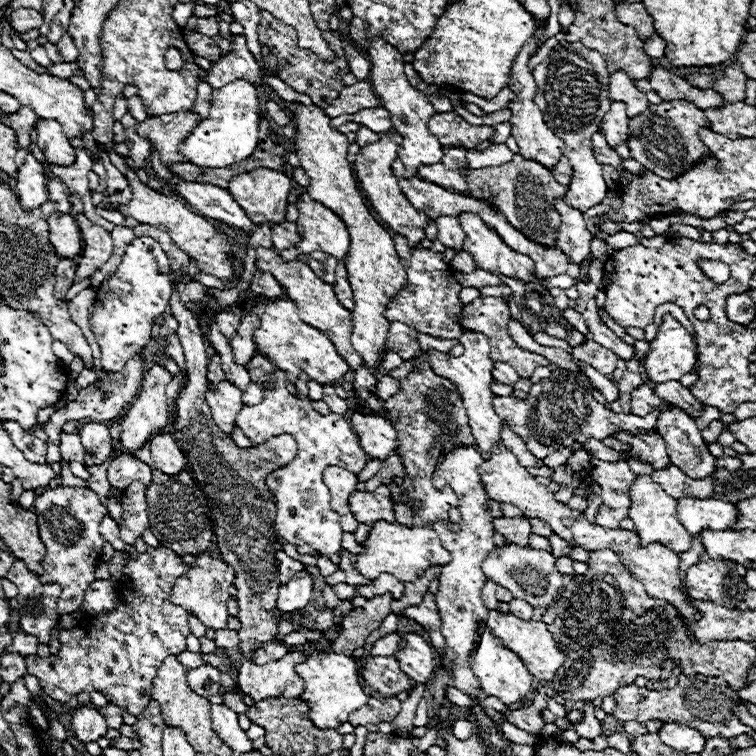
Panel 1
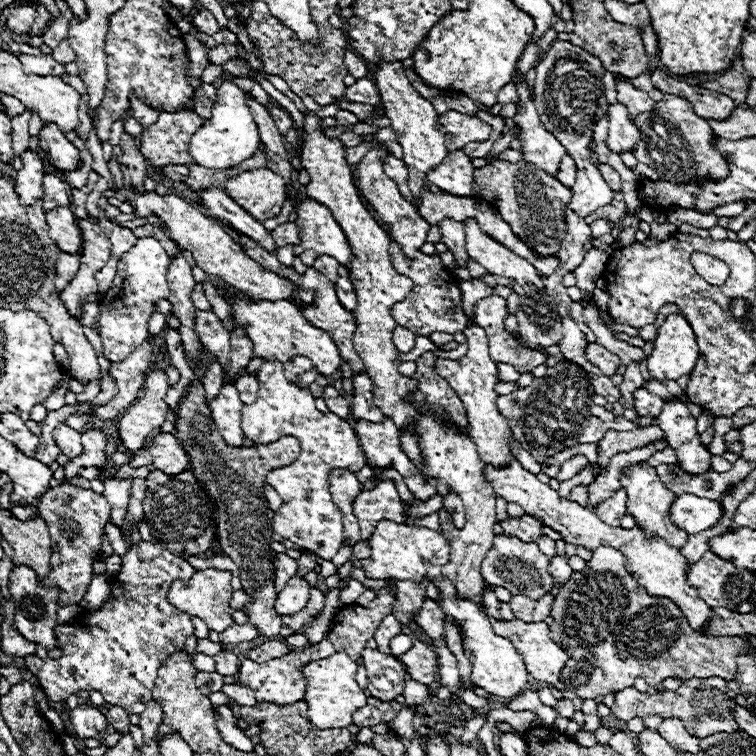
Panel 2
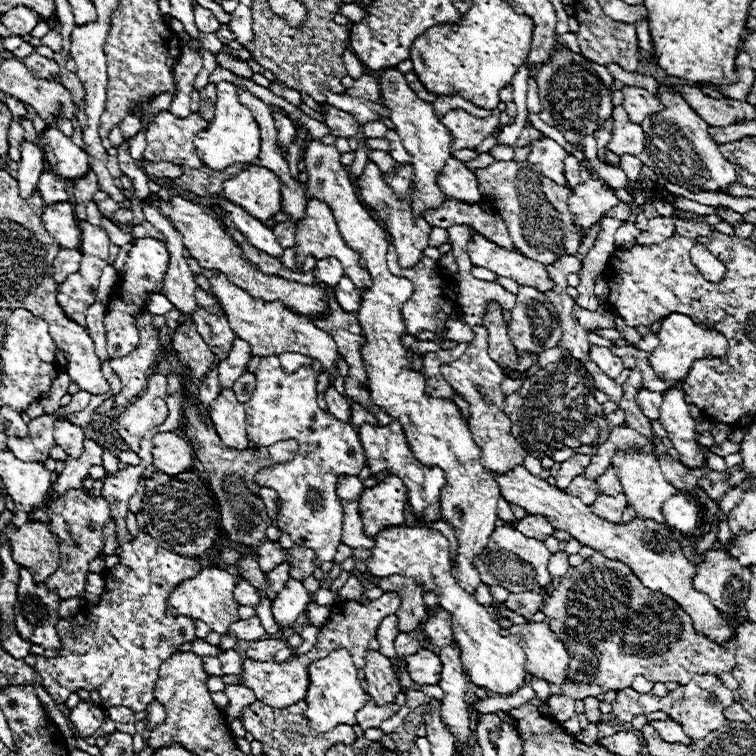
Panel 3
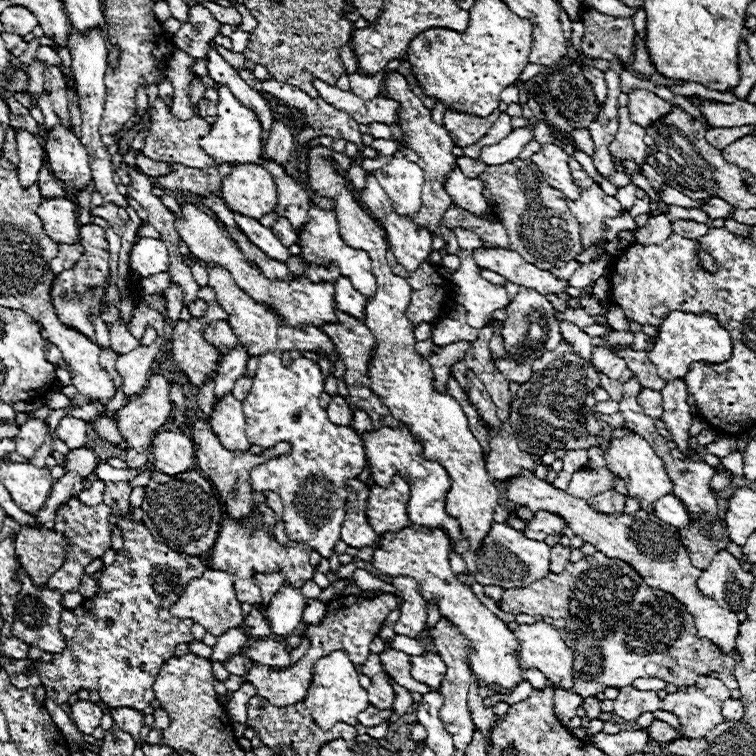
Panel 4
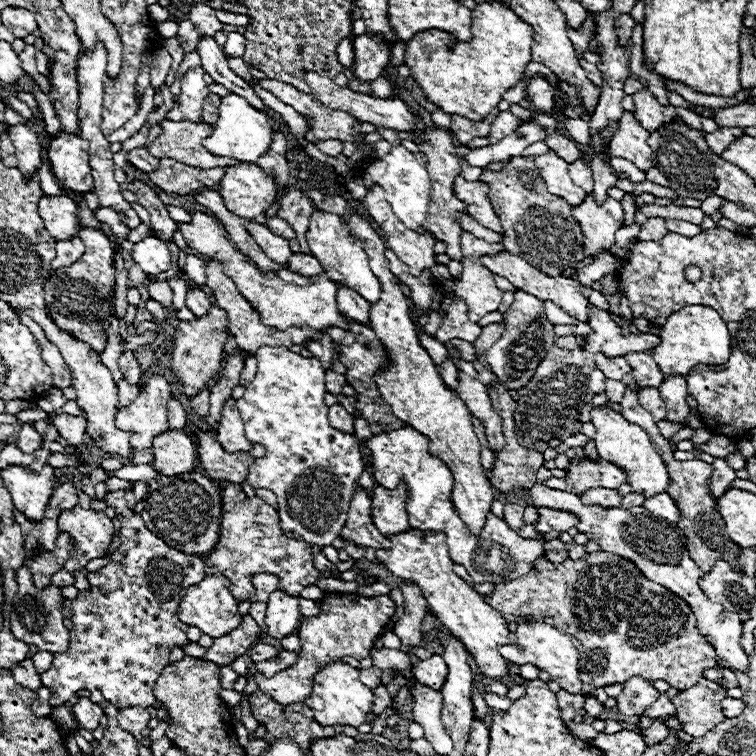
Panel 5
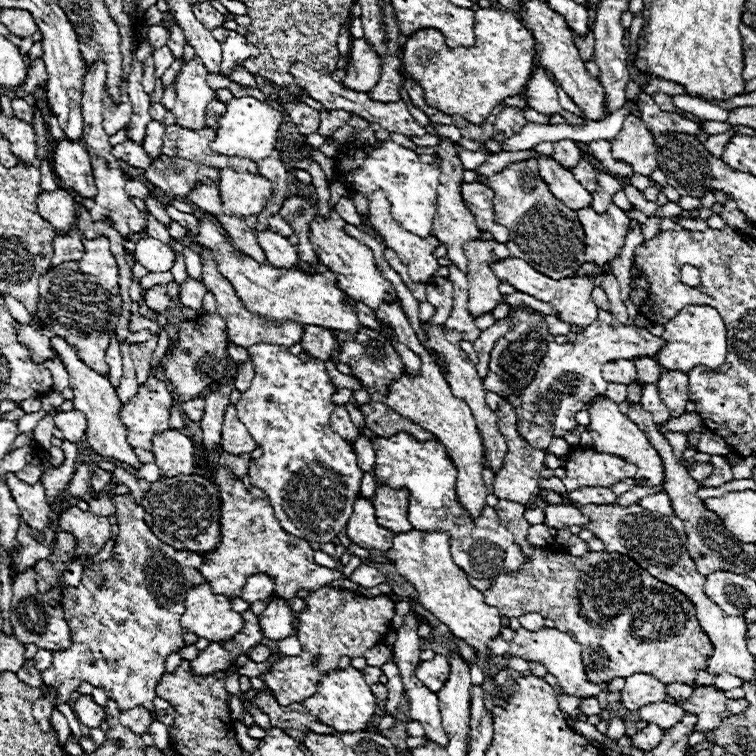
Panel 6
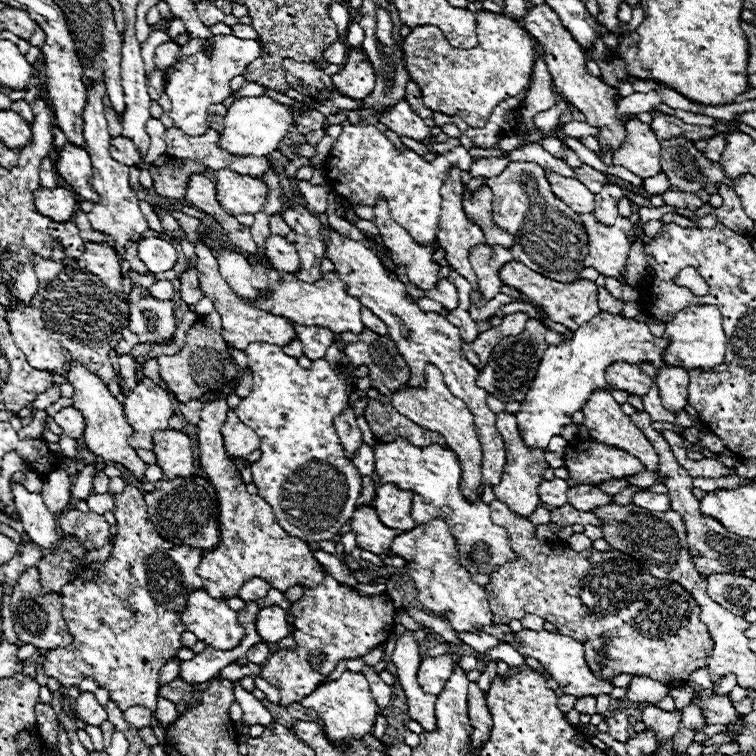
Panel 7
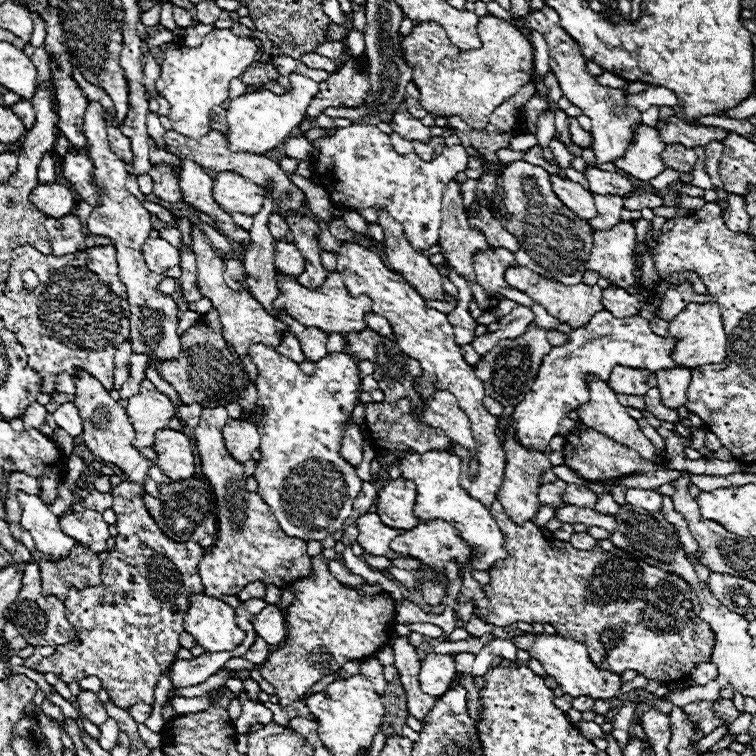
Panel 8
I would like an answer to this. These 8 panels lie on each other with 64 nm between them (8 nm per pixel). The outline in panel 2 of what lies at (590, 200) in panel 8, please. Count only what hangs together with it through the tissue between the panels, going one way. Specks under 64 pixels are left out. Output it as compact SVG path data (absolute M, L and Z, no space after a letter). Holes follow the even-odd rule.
M526 84L518 86L518 94L520 94L520 106L518 106L518 114L514 116L514 122L520 126L524 160L536 164L540 170L556 178L560 160L566 154L566 150L554 138L554 134L550 134L542 126L536 106L530 102L530 92Z

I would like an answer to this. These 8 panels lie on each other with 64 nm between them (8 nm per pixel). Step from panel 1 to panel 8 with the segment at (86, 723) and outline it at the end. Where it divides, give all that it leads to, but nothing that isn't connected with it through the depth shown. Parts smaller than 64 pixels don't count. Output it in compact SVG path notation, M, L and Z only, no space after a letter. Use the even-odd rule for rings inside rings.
M82 690L78 694L78 710L80 710L80 716L82 718L88 718L96 726L100 726L100 724L104 724L108 720L108 714L106 714L104 704L90 690Z

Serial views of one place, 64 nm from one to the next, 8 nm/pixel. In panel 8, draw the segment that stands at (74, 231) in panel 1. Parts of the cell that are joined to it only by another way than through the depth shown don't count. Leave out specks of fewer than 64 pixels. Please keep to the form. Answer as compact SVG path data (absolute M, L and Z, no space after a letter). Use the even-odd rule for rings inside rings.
M40 184L32 190L30 202L42 210L42 214L52 218L62 218L74 208L74 192L62 184Z

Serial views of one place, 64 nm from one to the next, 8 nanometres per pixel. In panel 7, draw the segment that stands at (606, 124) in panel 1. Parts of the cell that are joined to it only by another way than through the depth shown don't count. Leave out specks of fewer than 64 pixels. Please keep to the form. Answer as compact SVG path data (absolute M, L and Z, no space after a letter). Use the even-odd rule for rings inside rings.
M636 118L626 124L626 140L620 150L614 152L612 162L624 166L640 178L650 178L662 172L660 168L660 140L656 138L650 124L644 124Z

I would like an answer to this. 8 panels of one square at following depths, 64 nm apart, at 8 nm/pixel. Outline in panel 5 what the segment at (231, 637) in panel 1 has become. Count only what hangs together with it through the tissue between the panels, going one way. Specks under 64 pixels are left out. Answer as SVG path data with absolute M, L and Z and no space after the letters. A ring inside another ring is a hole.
M254 602L252 603L252 608L250 608L250 616L256 618L256 622L258 622L258 626L260 626L262 632L266 632L266 626L264 626L264 610L266 610L266 604L262 604L262 602Z

